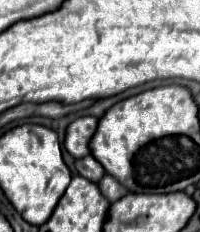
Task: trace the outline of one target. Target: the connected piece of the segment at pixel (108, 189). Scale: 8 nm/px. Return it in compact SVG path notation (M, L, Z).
M105 174L103 178L101 178L101 182L99 182L99 190L101 190L101 194L105 194L105 198L109 200L109 202L115 202L115 200L119 200L119 198L123 198L129 190L125 190L125 186L121 186L113 176L109 176L109 174Z

